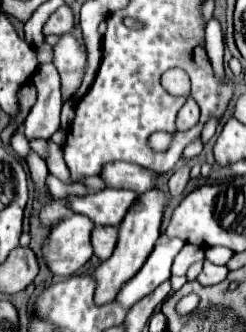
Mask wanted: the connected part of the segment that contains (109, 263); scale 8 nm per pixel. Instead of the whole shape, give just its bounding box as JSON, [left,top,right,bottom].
[94,189,166,303]

